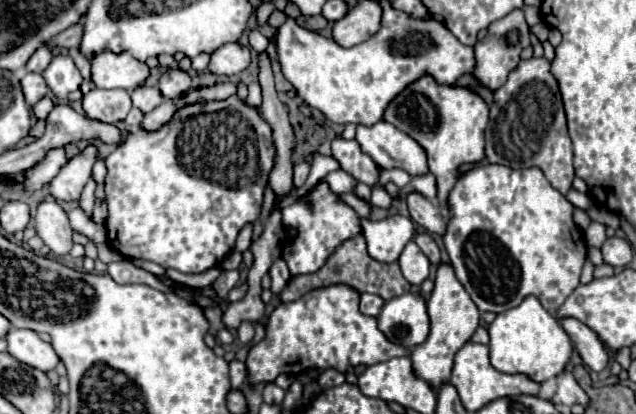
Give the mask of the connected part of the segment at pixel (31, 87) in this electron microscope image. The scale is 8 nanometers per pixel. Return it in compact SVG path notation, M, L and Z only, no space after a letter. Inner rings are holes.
M29 72L29 74L23 76L21 88L23 88L23 94L25 94L25 102L29 106L33 106L39 98L43 98L47 94L45 78L41 74L35 74L35 72Z

